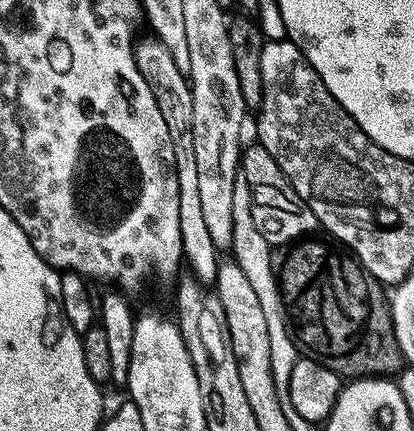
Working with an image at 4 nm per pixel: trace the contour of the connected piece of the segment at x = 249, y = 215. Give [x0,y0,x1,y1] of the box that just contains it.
[234,178,300,397]

